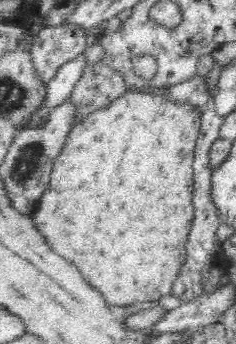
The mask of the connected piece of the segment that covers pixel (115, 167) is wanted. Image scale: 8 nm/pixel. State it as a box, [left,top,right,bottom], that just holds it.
[30,89,203,306]

